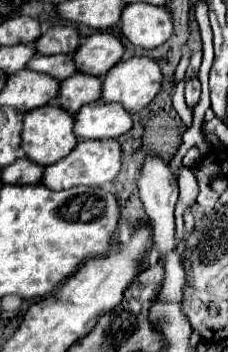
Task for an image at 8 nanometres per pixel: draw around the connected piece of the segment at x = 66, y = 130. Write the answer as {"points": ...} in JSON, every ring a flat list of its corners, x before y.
{"points":[[49,103,49,105,43,105,43,107,29,111,25,115,25,125,23,125,23,151,25,151,25,155,41,167,47,167,55,161,61,161,79,143,73,127,75,127,75,117,67,109,59,107,57,103]]}

